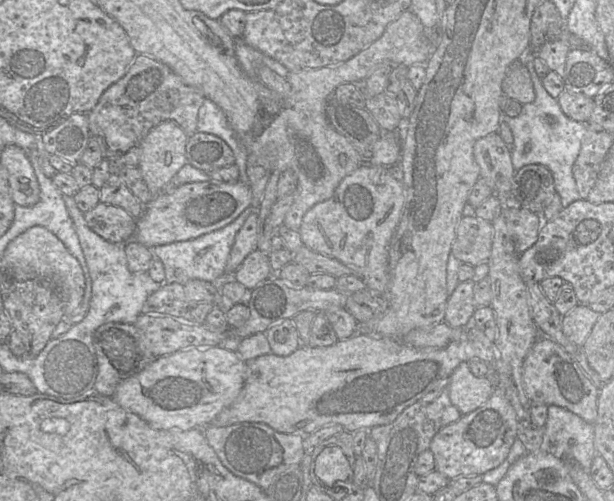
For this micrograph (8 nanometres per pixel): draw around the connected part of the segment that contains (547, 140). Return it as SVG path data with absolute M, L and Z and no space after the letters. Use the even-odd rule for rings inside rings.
M532 62L524 64L529 70L535 90L535 99L530 103L522 104L517 116L505 116L503 119L509 126L513 135L510 145L511 160L517 171L527 164L542 164L552 173L555 191L561 198L565 208L571 203L581 200L573 176L573 165L579 155L583 137L587 131L586 122L577 121L567 117L562 111L557 98L552 97L542 85L542 77L533 69Z

